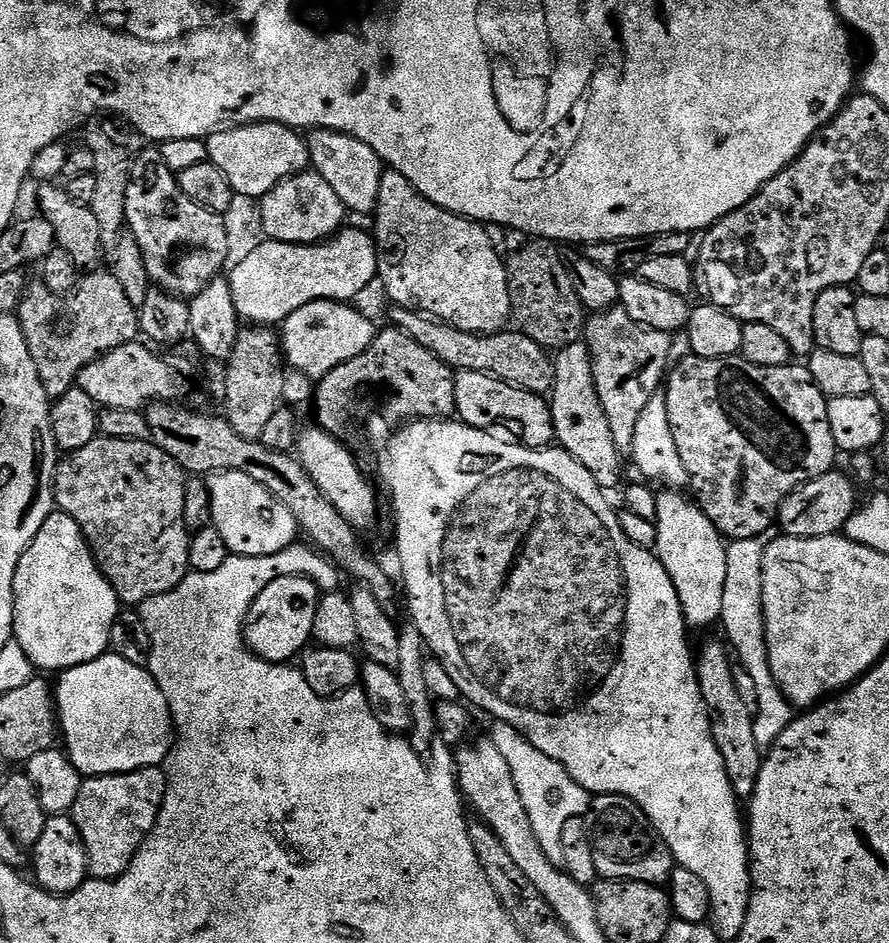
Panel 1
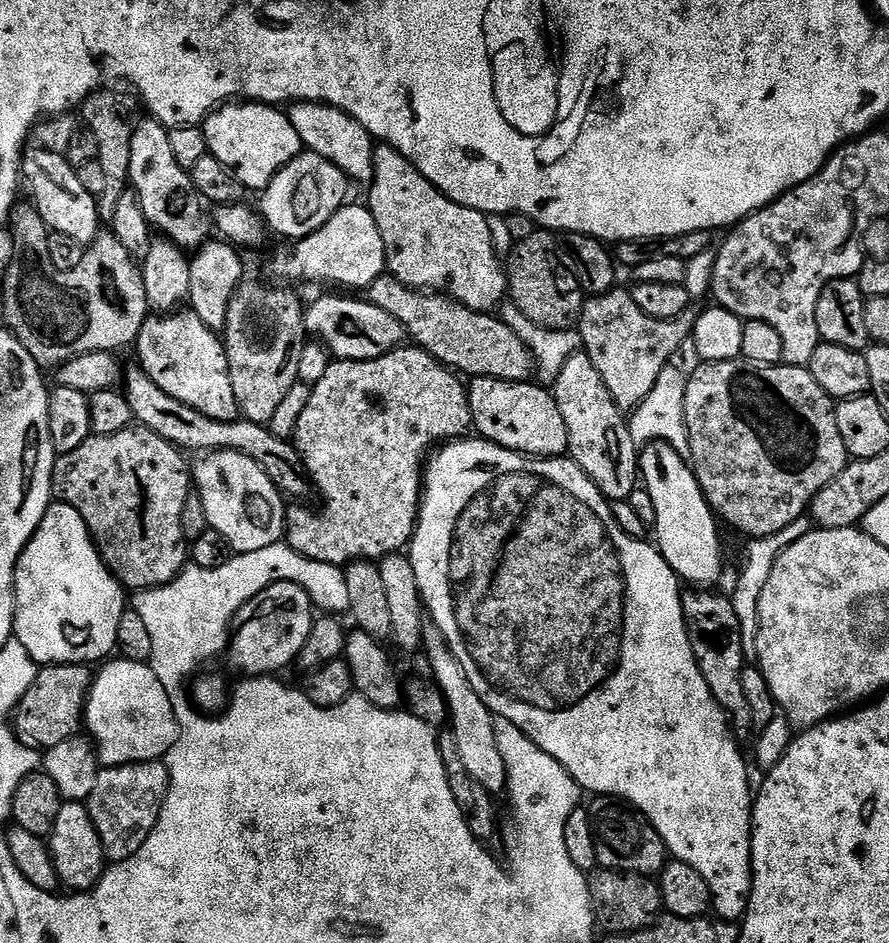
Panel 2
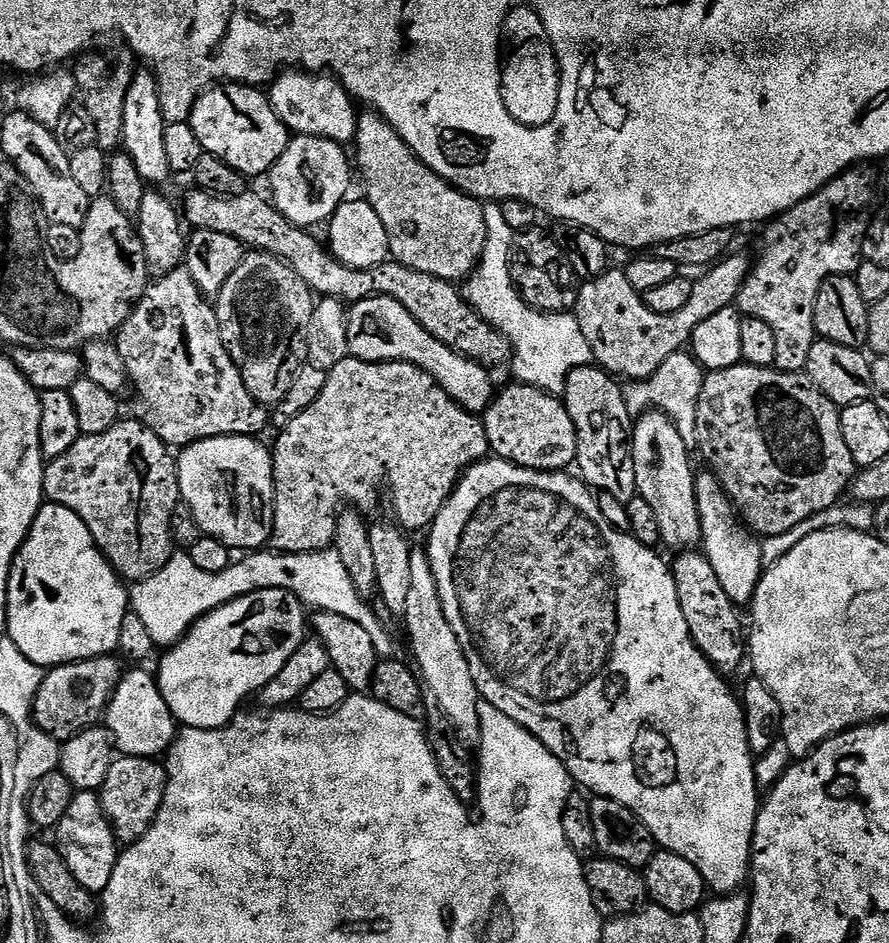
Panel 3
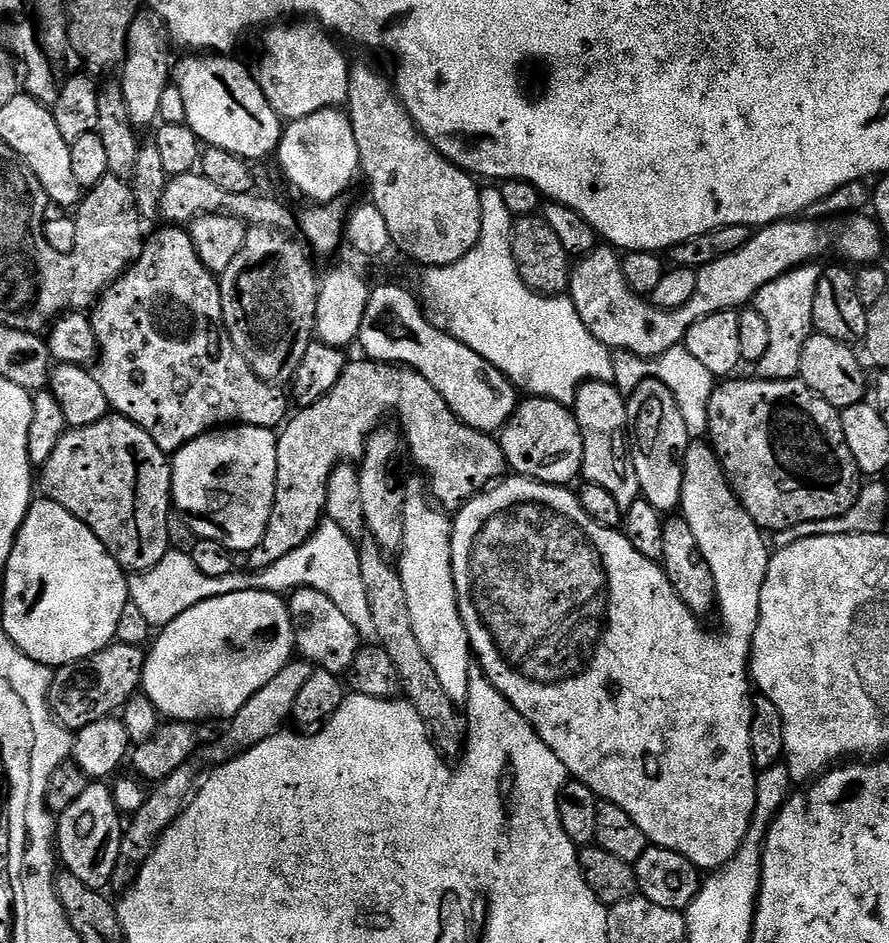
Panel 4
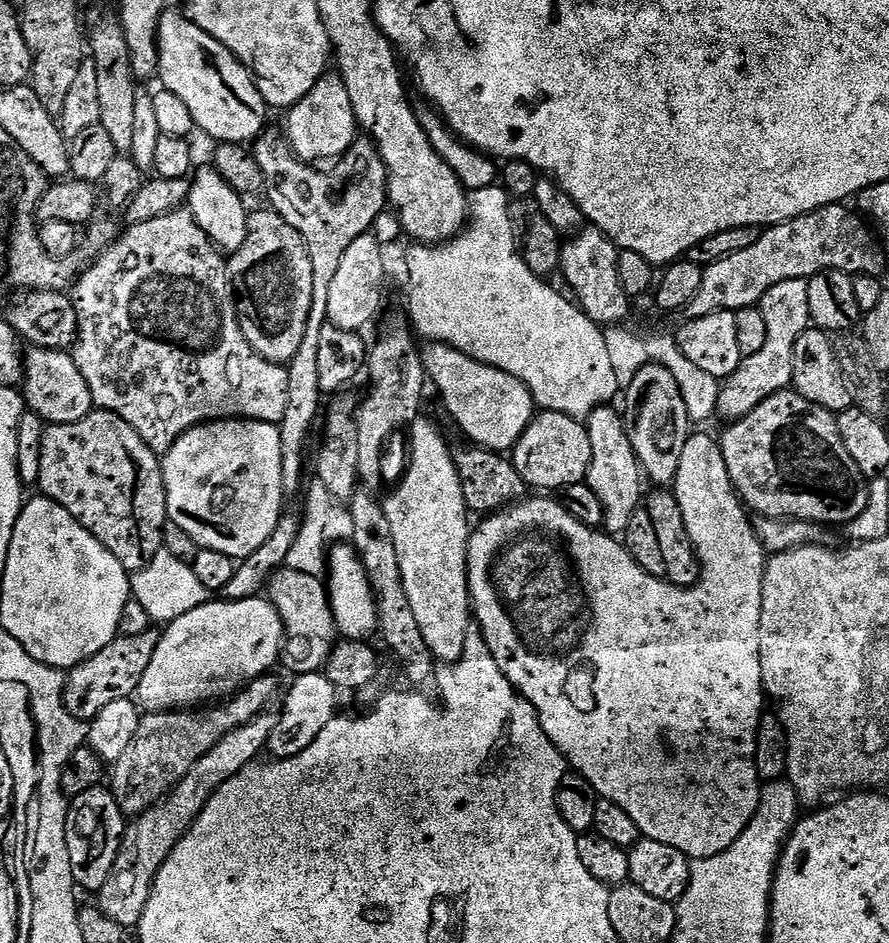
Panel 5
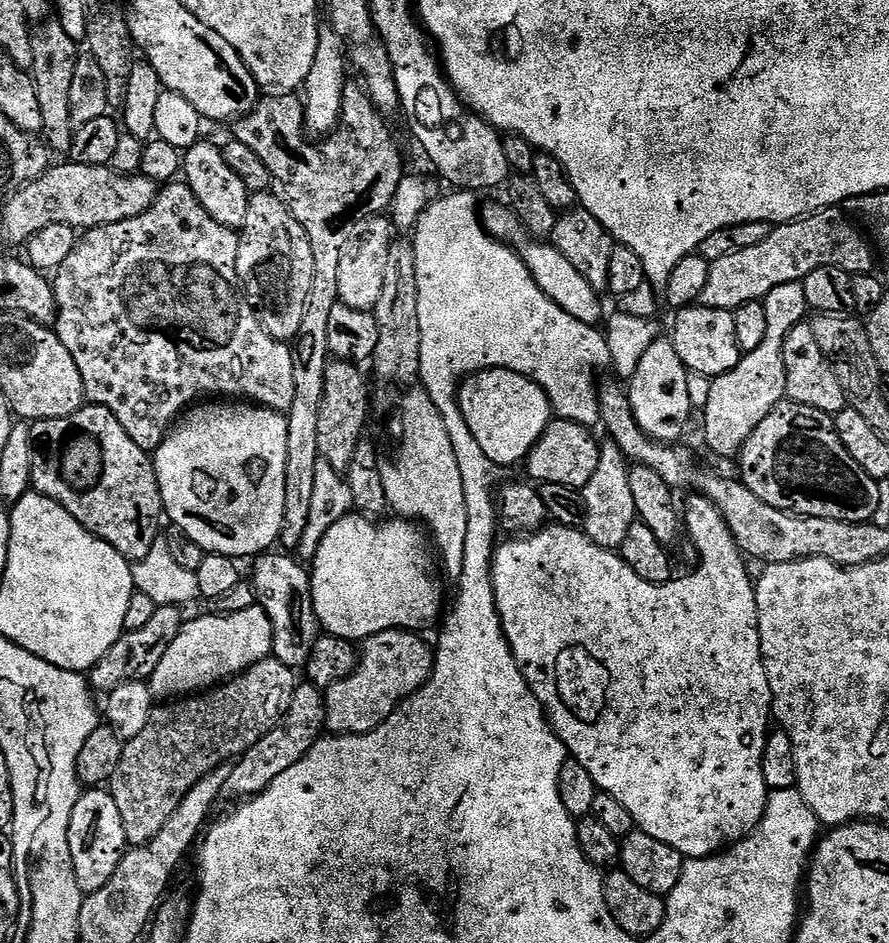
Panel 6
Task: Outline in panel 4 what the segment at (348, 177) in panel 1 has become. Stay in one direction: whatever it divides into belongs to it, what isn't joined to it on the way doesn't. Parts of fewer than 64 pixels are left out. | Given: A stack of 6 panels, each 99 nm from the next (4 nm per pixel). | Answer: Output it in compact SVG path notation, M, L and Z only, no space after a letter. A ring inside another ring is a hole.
M292 22L289 28L280 28L281 26L272 26L267 29L268 32L264 36L264 61L260 64L260 69L255 69L254 75L258 83L260 83L260 89L262 94L266 94L266 102L270 102L270 106L275 110L281 118L281 121L291 122L293 120L301 120L306 118L310 114L315 112L321 112L327 108L340 108L341 106L347 105L348 102L348 91L350 90L350 60L340 53L339 48L330 40L332 39L329 35L326 35L319 27L313 26L308 22Z

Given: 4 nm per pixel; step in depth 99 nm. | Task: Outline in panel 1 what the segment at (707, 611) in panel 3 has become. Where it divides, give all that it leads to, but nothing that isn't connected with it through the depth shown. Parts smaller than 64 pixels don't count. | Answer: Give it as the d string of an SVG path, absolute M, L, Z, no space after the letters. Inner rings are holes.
M723 639L720 640L710 641L701 652L699 649L695 657L696 677L700 683L702 698L712 715L712 737L718 742L720 753L726 762L726 770L730 774L736 798L741 802L748 802L758 786L758 774L764 765L765 753L758 746L758 742L754 742L754 709L742 702L742 694L736 681L737 669L730 655L729 645Z

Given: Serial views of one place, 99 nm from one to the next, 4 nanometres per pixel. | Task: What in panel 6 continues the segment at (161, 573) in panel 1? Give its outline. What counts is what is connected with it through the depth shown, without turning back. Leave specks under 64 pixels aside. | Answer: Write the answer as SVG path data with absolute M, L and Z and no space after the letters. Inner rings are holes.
M89 403L66 418L35 421L31 425L31 430L32 488L42 493L46 498L50 498L54 502L61 504L82 527L93 532L98 538L102 538L110 546L114 546L114 550L118 550L118 554L122 554L122 558L126 558L130 562L144 558L150 552L150 546L154 544L162 532L162 525L160 526L159 520L159 516L162 516L162 505L160 503L160 487L158 486L158 478L156 477L156 466L153 457L149 453L144 452L142 446L138 446L138 442L134 442L134 438L130 438L130 434L126 434L122 422L118 422L116 415L108 408L105 408L103 404Z

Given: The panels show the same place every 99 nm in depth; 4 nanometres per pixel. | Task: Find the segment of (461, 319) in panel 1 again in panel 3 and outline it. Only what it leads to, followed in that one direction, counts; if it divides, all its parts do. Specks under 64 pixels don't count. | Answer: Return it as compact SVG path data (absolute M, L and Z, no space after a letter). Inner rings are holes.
M364 110L359 113L354 147L356 147L354 164L358 169L358 180L359 183L360 180L364 183L363 195L373 208L375 223L381 229L384 227L382 236L387 243L387 255L410 270L430 274L439 280L449 282L467 280L476 271L480 263L480 251L486 242L485 205L476 197L460 191L453 184L443 180L415 152L408 149L407 142L375 111Z

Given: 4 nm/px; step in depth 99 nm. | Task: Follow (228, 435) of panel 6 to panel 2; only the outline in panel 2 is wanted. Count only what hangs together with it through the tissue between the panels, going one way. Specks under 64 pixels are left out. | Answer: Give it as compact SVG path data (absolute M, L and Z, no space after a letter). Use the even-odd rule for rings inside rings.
M209 452L203 457L200 465L194 468L194 488L205 507L208 527L218 530L222 538L232 547L233 553L253 552L262 550L271 544L281 543L284 534L284 518L286 504L282 499L282 493L272 486L272 480L250 458L246 458L241 452Z

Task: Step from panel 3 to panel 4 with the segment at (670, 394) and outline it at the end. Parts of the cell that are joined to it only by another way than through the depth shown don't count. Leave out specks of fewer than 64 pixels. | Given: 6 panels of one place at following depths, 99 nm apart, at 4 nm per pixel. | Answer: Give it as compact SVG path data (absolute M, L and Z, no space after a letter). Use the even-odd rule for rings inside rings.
M676 345L653 360L637 357L628 352L619 352L613 357L613 360L613 383L626 398L631 396L633 390L643 380L654 377L662 381L675 395L675 400L679 402L679 408L682 410L683 420L687 422L689 435L698 438L707 435L709 400L716 385L716 378L710 374L706 366L702 365L702 362L699 362L698 358L690 354L688 348Z

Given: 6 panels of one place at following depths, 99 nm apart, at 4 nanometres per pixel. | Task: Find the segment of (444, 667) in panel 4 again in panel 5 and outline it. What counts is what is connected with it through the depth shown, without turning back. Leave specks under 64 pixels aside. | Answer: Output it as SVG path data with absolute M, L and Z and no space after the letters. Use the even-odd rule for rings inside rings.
M418 418L410 425L410 433L412 432L412 457L408 460L408 473L401 478L400 485L388 497L383 497L382 503L386 510L386 519L390 522L390 534L394 534L394 550L398 550L398 566L402 574L404 593L410 602L410 610L414 610L414 618L418 622L418 630L422 630L422 638L426 638L426 646L432 651L433 657L441 665L447 666L455 660L462 659L462 650L466 646L466 638L474 624L472 599L468 597L468 537L470 535L468 519L470 519L470 513L468 511L468 503L464 497L464 491L462 490L460 475L456 469L456 457L453 449L448 449L448 444L444 441L444 436L440 433L439 426L432 420L424 419Z

